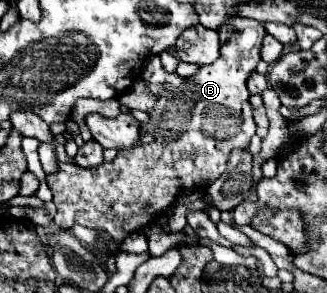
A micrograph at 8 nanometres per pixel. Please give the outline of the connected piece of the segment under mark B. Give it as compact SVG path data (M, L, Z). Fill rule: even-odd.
M236 17L218 32L221 41L219 59L211 65L199 67L199 71L189 77L185 89L163 85L163 93L157 97L153 111L149 111L149 121L141 123L143 137L139 137L139 145L135 145L135 149L119 153L111 163L99 165L99 169L79 169L79 165L75 163L57 163L57 173L47 175L47 185L53 191L53 203L57 205L55 223L61 229L71 229L73 223L79 223L85 227L103 229L115 243L123 243L129 233L143 229L151 219L169 209L181 191L193 185L207 185L215 181L225 171L229 153L233 149L249 147L249 141L255 133L255 123L245 83L261 61L259 49L265 27L257 20Z

